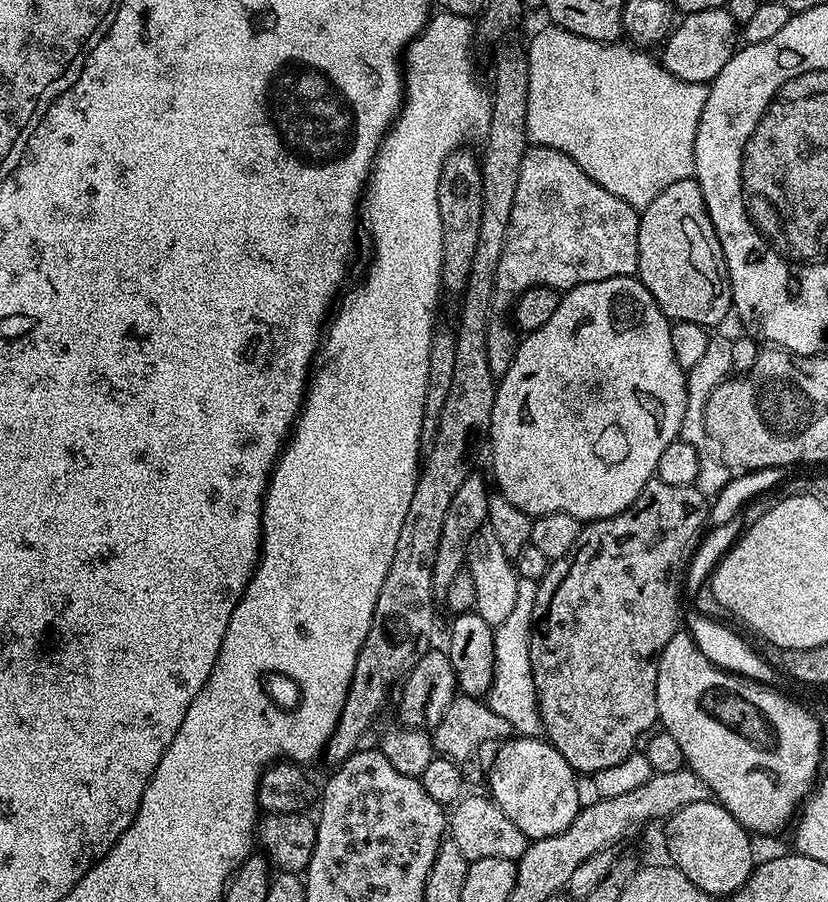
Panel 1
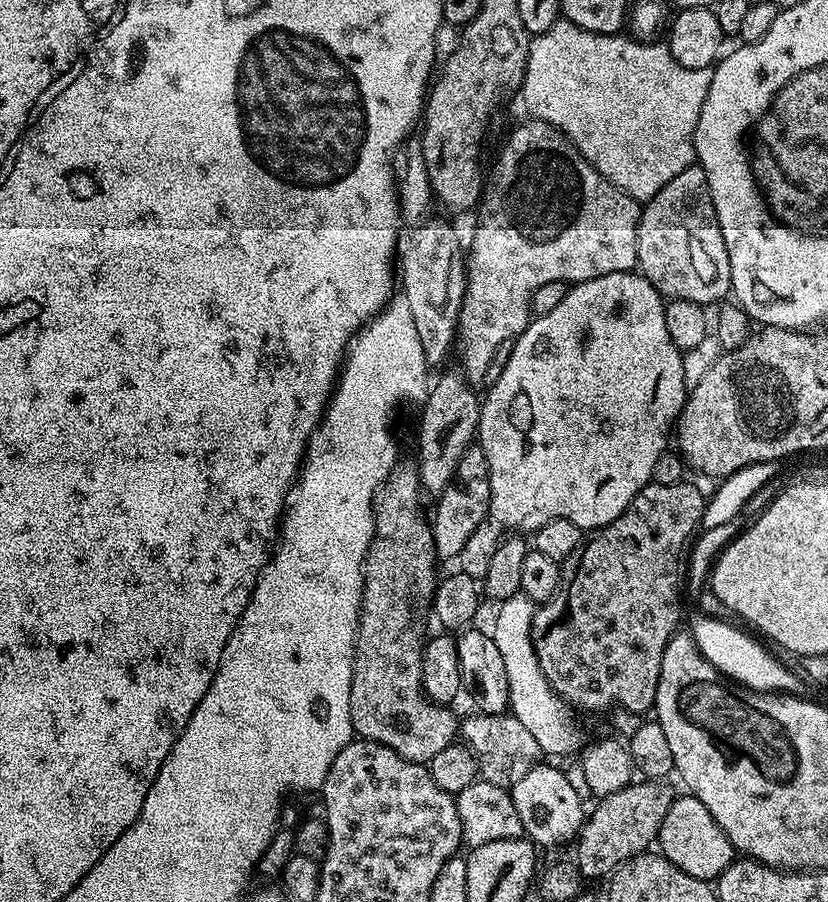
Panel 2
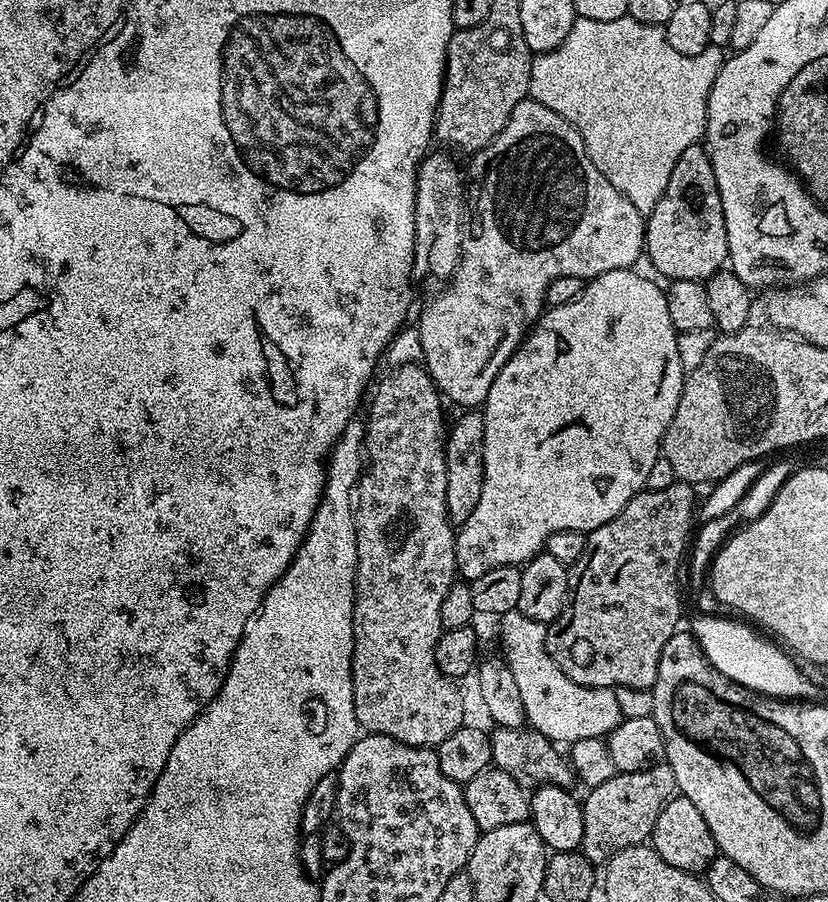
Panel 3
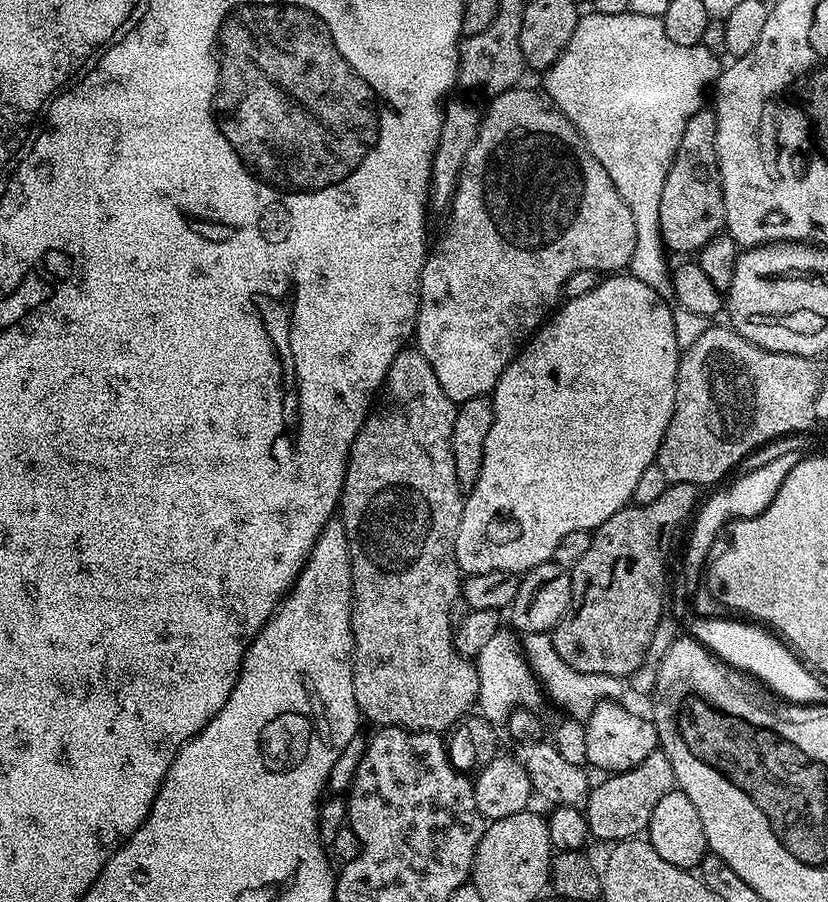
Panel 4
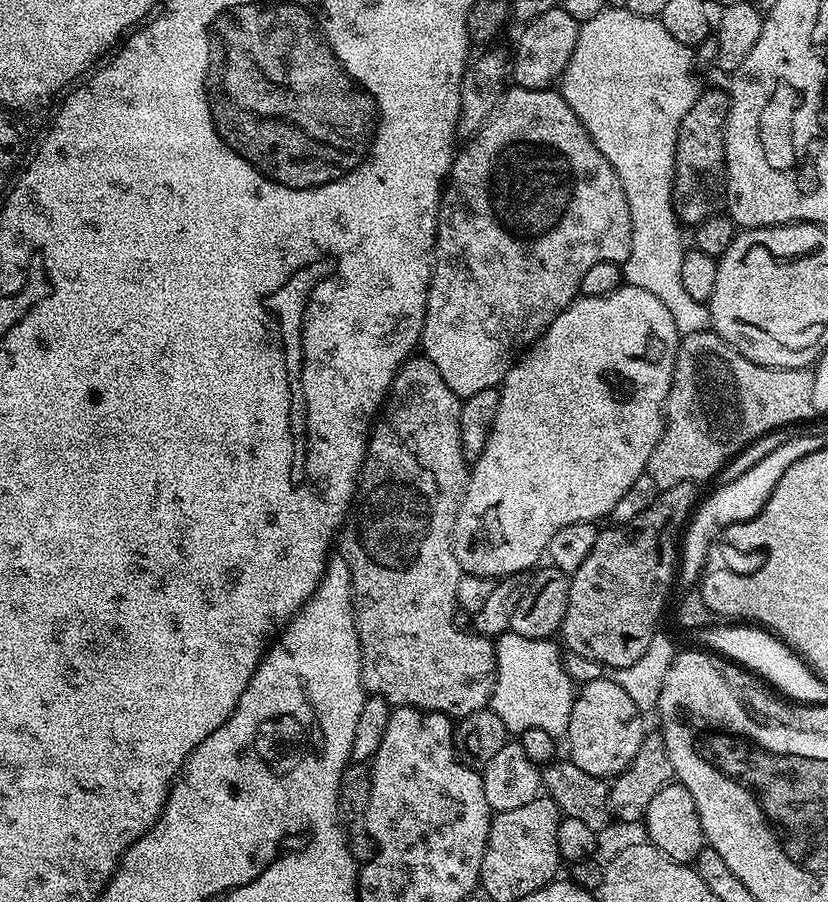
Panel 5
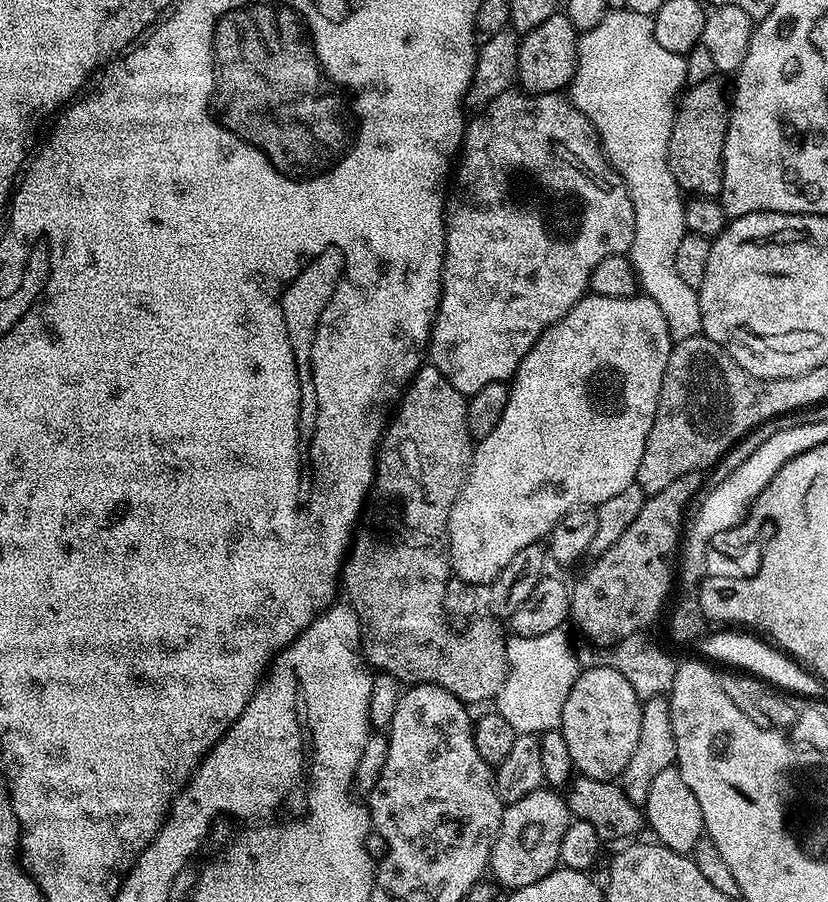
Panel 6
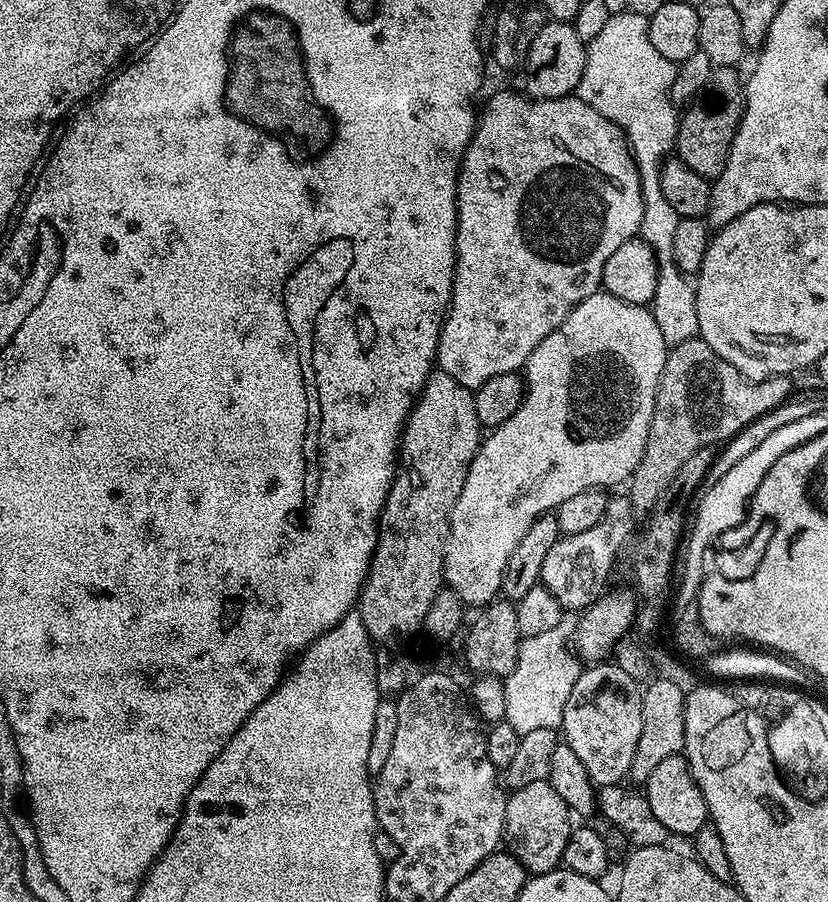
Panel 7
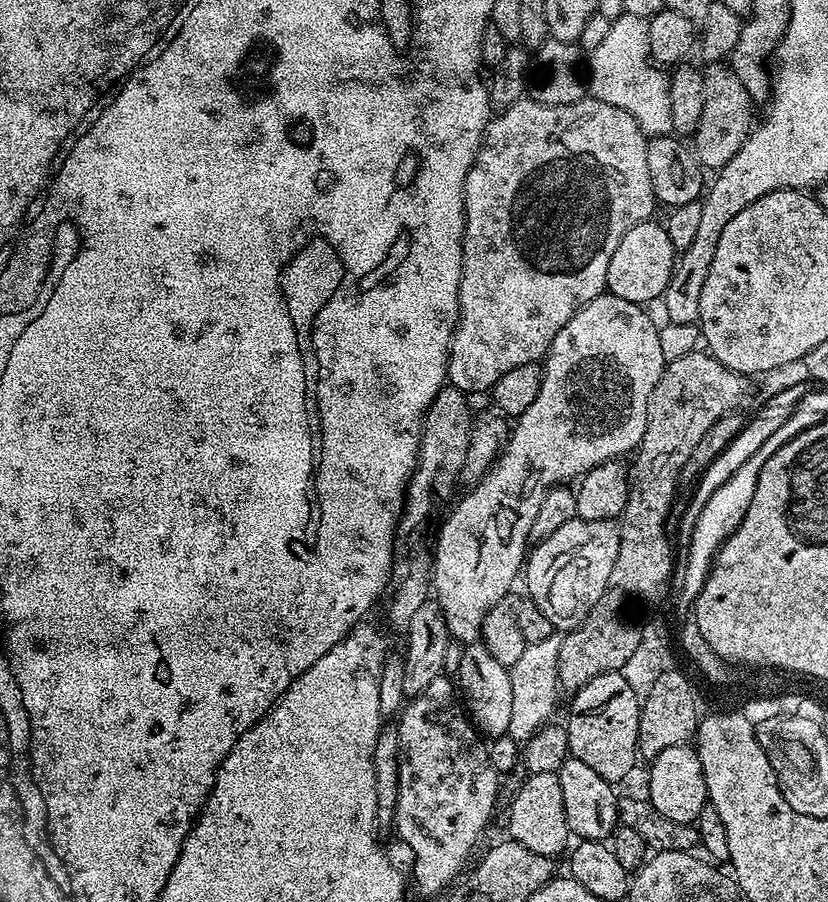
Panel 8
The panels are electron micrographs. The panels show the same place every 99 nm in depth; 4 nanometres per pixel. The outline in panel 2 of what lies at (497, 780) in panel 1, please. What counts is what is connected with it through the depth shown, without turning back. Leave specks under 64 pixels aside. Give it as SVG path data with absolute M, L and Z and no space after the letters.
M537 762L531 770L522 774L510 789L512 801L518 809L518 818L522 818L524 836L541 849L564 844L567 840L575 841L586 819L586 808L584 812L584 804L580 801L581 789L576 789L568 781L566 773L544 763Z

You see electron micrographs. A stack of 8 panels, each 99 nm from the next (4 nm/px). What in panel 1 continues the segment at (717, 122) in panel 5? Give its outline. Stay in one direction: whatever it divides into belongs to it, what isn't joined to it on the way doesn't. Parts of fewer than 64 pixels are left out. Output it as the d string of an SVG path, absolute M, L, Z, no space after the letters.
M694 178L679 180L654 198L650 206L640 212L638 226L638 279L644 283L646 290L658 302L669 321L694 322L706 329L712 324L720 324L733 311L732 287L728 284L728 267L722 254L722 246L718 242L718 234L714 230L714 222L710 222L710 214L706 210L706 202L702 198L702 190Z

